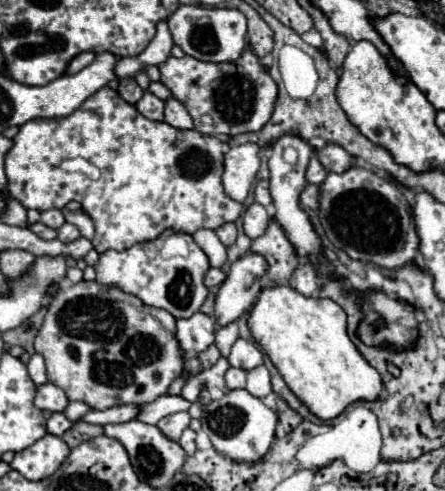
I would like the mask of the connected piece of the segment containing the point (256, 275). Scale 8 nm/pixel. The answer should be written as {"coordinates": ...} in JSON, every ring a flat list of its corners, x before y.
{"coordinates":[[244,255,232,263,226,281,216,295,214,319,220,327,226,327,240,319,258,299,262,279,266,273,266,261,260,255]]}

